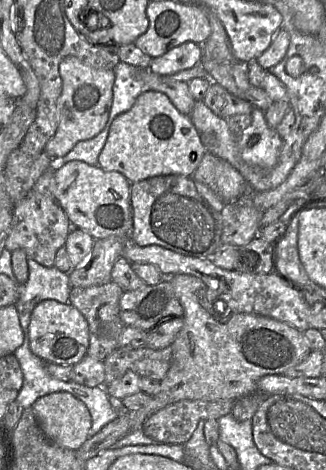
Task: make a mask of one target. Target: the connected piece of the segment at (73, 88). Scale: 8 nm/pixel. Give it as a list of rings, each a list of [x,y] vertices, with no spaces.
[[[74,56],[62,60],[59,72],[63,85],[57,100],[58,126],[44,150],[51,159],[65,156],[78,142],[95,137],[105,128],[111,109],[115,78],[114,70],[91,67]]]

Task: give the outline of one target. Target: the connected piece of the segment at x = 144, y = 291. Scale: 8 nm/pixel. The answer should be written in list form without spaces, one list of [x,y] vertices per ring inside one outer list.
[[[162,275],[162,280],[155,285],[145,284],[133,291],[124,291],[119,300],[120,318],[125,326],[149,331],[162,320],[172,317],[183,317],[184,310],[175,296],[169,277]]]

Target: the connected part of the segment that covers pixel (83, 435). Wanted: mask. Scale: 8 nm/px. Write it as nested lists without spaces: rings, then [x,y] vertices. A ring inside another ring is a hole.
[[[68,392],[42,396],[32,409],[44,435],[63,448],[77,451],[90,437],[92,419],[89,410]]]

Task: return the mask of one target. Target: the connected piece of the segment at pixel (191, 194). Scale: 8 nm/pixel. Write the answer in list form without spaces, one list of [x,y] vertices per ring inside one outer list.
[[[154,176],[131,183],[133,229],[129,242],[139,246],[158,245],[174,252],[213,259],[224,247],[221,213],[197,191],[192,177]]]

